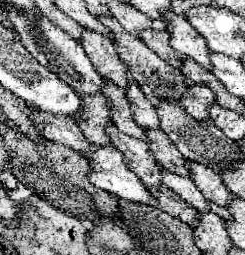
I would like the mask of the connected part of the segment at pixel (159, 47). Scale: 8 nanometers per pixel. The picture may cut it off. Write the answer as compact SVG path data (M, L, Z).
M142 30L142 32L140 32L140 40L142 40L154 54L158 54L160 58L164 58L170 66L176 66L176 68L182 66L182 58L178 58L176 52L172 52L172 48L170 48L170 44L168 44L168 32L166 32L166 30L162 30L162 32L158 32L158 30Z

